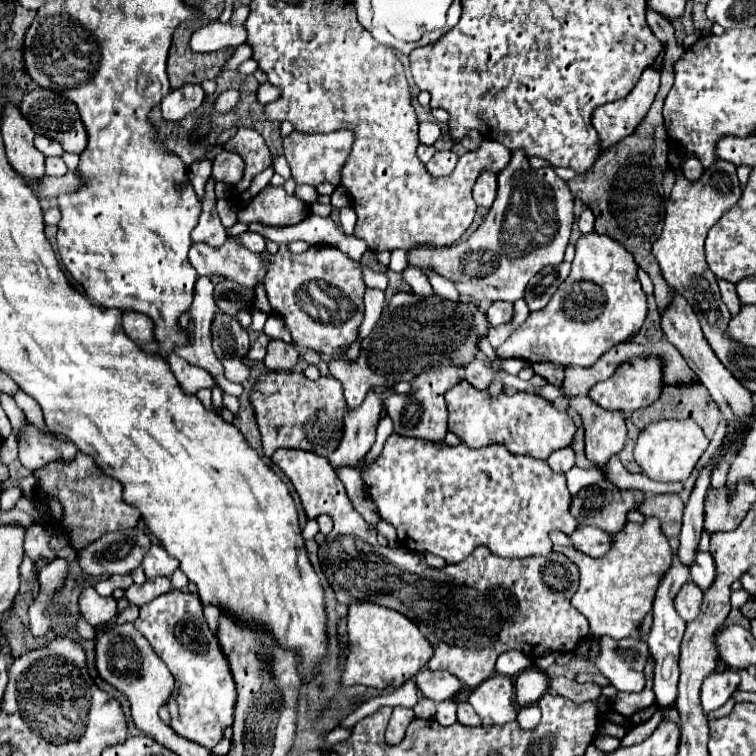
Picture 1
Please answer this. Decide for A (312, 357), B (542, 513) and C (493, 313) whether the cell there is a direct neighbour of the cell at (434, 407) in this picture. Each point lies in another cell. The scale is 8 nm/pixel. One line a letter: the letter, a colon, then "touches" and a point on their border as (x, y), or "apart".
A: apart
B: touches (416, 439)
C: apart

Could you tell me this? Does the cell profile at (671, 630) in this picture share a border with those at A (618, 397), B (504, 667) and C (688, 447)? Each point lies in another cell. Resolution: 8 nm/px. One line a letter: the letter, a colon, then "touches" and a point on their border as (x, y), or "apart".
A: apart
B: apart
C: apart

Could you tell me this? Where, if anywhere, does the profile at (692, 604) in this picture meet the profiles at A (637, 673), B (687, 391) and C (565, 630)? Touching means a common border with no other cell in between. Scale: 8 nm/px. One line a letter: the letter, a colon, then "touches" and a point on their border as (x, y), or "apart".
A: apart
B: apart
C: apart

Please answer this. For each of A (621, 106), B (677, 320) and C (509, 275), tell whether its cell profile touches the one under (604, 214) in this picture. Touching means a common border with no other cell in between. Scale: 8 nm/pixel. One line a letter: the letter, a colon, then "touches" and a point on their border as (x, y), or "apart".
A: touches (645, 114)
B: touches (669, 306)
C: touches (570, 190)

